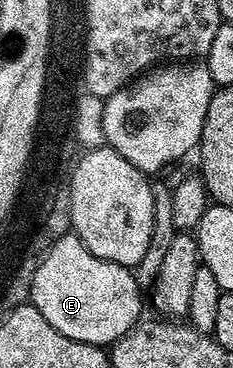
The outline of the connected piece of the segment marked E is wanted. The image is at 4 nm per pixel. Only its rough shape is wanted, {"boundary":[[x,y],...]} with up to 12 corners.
{"boundary":[[63,235],[29,302],[73,341],[110,345],[140,322],[128,268]]}

